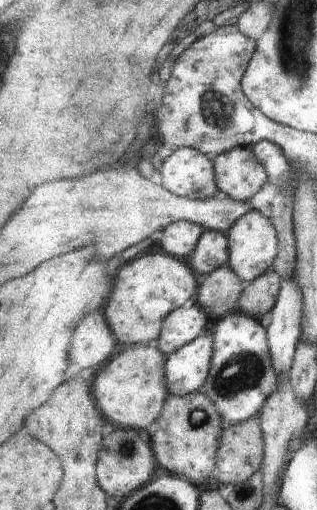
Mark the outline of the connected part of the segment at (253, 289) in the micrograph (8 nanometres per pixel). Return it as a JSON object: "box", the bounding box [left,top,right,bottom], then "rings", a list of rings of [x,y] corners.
{"box":[239,269,283,318],"rings":[[[272,269],[259,279],[248,282],[239,303],[242,311],[255,318],[273,311],[280,301],[282,279],[283,277]]]}

